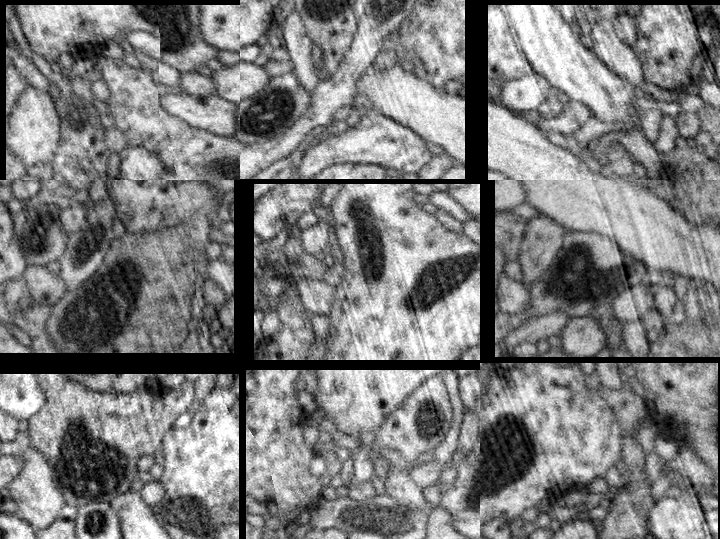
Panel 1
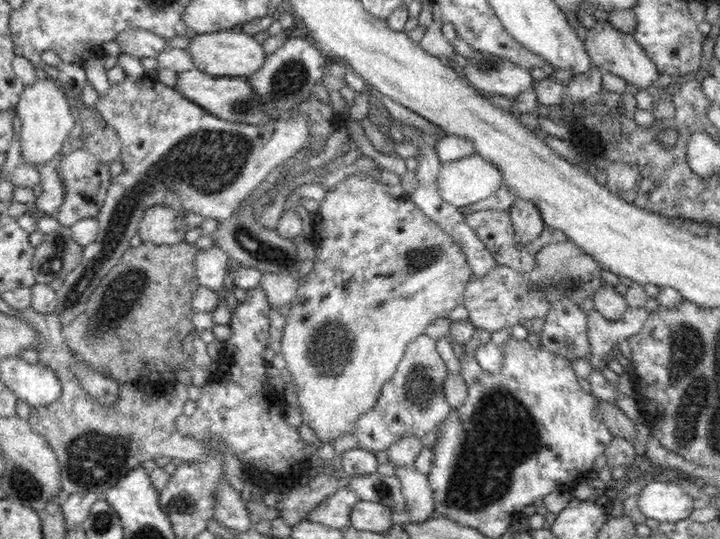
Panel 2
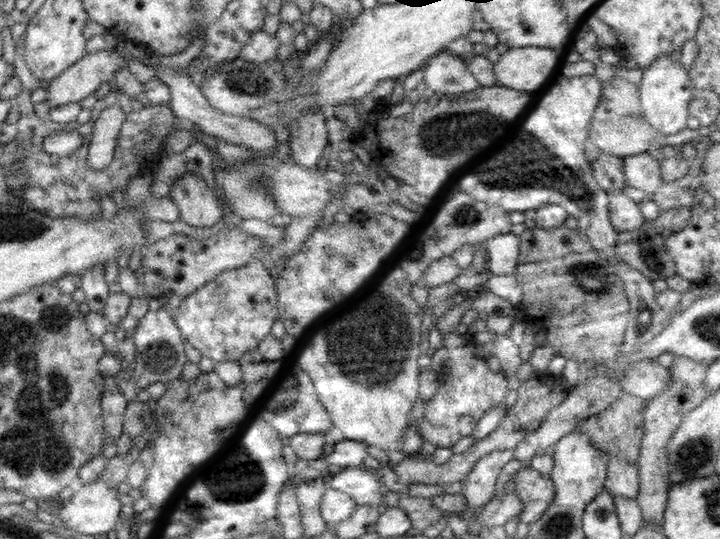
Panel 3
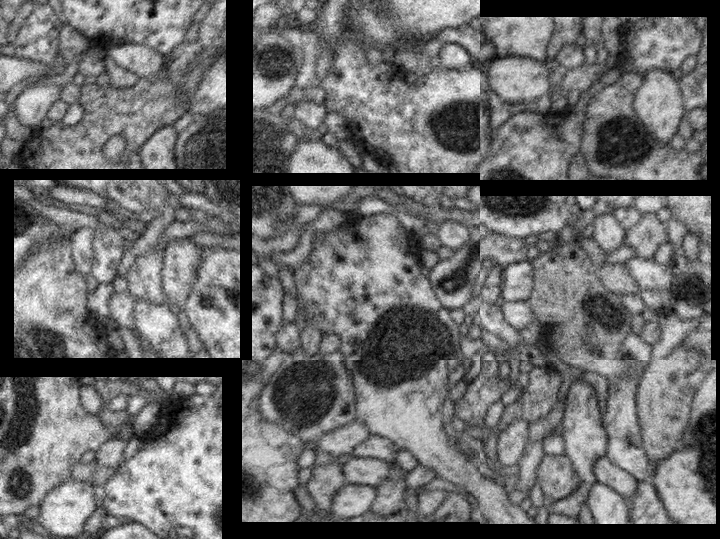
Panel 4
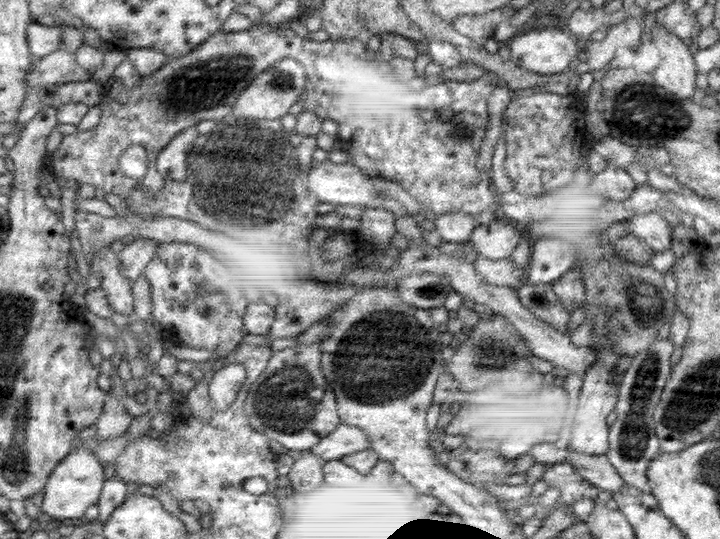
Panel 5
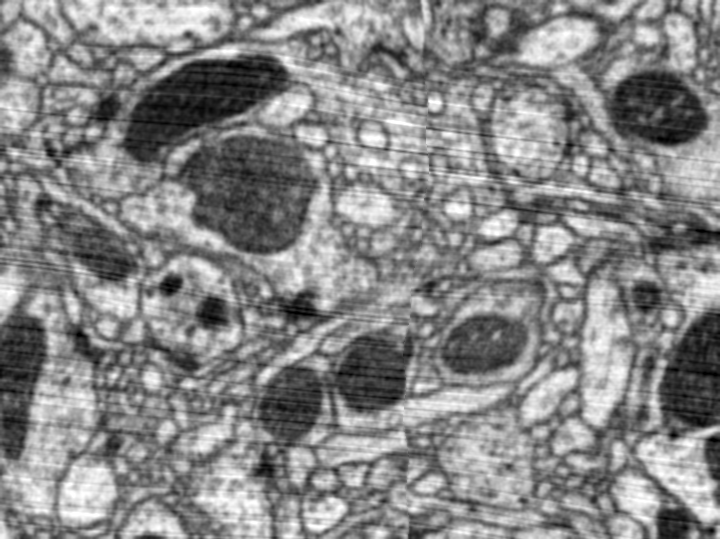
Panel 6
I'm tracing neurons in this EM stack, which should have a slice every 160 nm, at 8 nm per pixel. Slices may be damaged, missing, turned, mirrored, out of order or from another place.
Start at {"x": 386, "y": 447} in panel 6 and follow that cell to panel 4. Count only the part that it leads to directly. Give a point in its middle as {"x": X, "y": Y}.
{"x": 341, "y": 442}

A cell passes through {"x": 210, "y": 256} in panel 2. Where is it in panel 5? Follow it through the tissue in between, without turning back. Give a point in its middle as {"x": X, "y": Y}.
{"x": 550, "y": 259}

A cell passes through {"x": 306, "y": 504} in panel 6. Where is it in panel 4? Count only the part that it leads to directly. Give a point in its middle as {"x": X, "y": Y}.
{"x": 351, "y": 501}

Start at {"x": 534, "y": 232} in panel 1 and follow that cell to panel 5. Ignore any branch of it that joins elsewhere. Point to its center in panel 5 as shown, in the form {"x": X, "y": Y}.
{"x": 172, "y": 160}

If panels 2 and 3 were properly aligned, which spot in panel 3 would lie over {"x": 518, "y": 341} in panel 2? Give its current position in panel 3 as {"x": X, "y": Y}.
{"x": 208, "y": 363}

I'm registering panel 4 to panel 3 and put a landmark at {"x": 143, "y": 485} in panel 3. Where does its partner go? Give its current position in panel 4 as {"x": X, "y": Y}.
{"x": 112, "y": 492}

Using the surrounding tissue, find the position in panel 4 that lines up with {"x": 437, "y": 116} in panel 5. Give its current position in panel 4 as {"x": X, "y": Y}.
{"x": 444, "y": 113}

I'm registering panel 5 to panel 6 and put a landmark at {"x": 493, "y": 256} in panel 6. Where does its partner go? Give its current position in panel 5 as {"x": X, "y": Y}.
{"x": 503, "y": 267}

